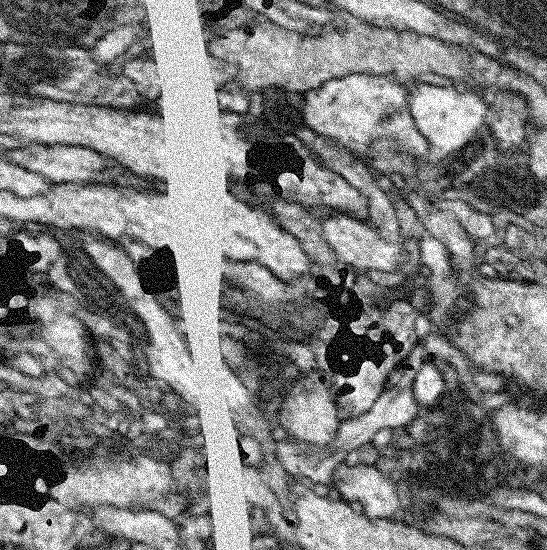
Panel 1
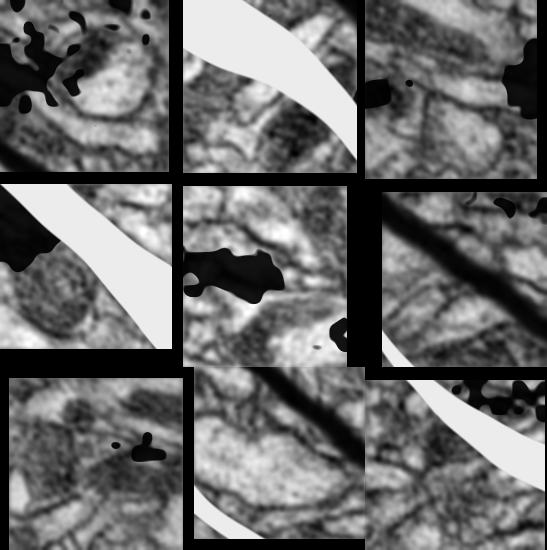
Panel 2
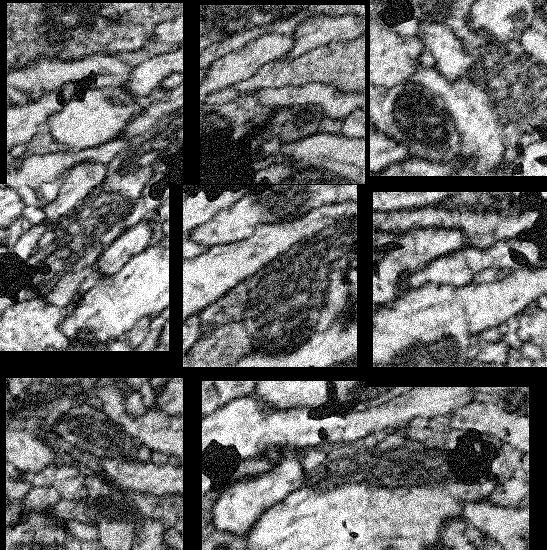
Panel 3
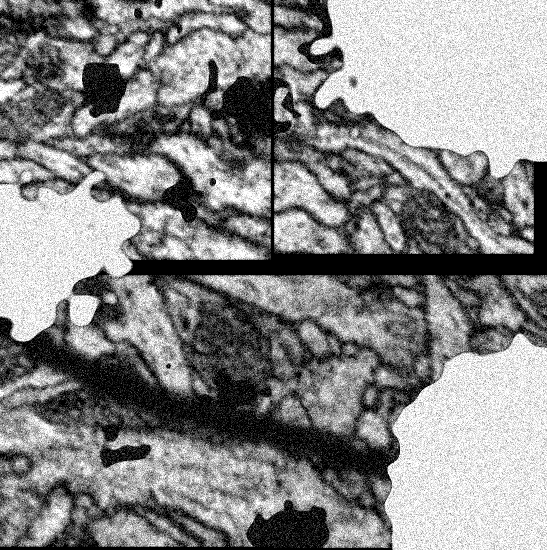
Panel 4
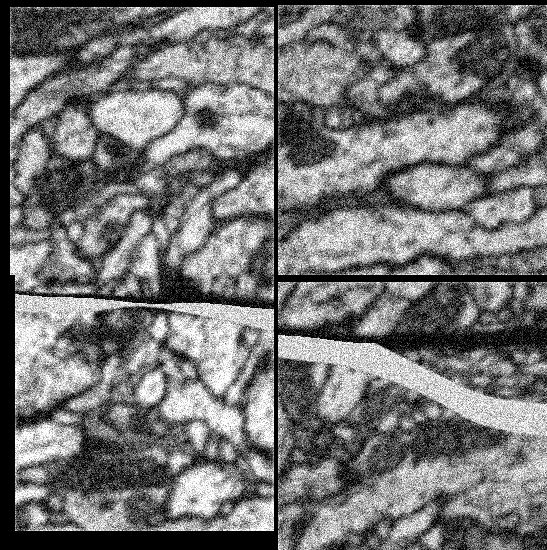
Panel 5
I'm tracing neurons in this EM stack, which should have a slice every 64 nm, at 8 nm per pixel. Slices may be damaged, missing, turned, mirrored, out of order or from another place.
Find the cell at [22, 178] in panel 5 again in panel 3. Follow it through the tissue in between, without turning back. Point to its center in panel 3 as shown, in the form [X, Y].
[4, 207]

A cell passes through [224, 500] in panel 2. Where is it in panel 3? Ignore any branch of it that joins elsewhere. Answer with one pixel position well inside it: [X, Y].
[142, 328]

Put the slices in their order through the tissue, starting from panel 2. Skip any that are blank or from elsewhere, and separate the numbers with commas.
2, 3, 4, 5, 1

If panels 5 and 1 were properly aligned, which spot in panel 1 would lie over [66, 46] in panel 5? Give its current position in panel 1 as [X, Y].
[518, 50]

